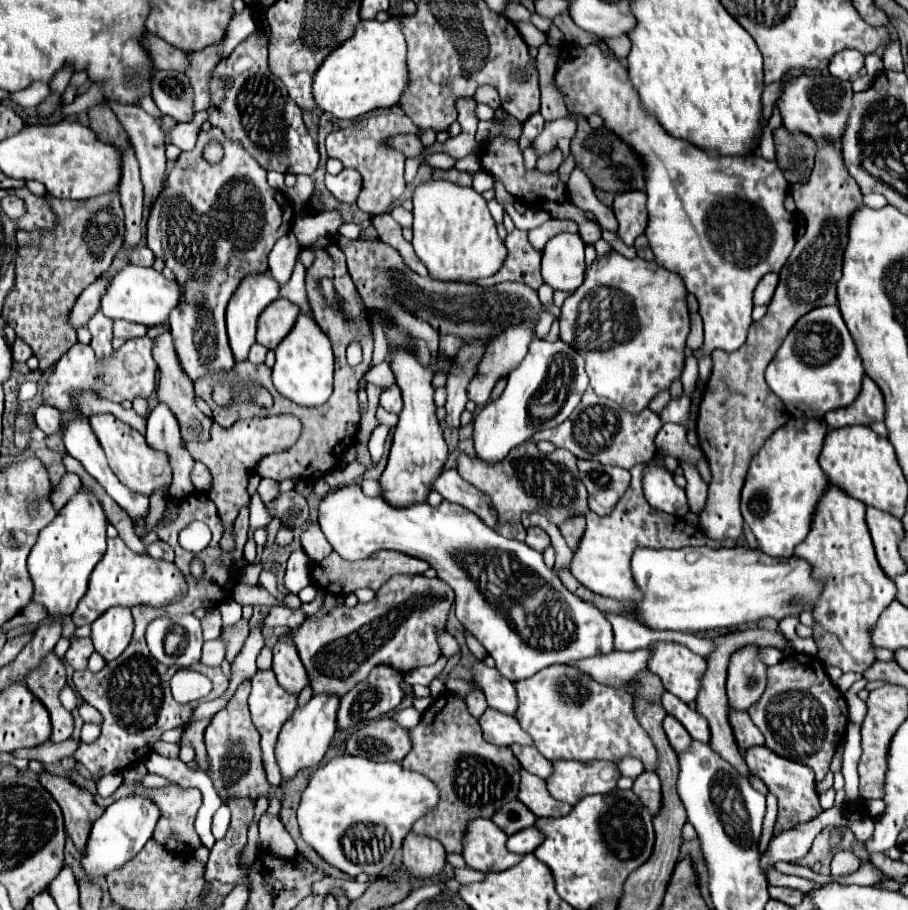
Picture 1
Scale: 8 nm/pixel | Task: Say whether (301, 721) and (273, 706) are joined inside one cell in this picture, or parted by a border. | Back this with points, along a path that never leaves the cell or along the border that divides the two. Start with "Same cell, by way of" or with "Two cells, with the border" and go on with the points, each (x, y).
Two cells, with the border (282, 781), (275, 757), (275, 745), (281, 732), (281, 727), (293, 716), (298, 706)

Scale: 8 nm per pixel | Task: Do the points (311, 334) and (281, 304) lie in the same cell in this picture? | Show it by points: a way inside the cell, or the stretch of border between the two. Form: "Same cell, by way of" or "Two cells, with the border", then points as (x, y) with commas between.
Two cells, with the border (275, 350), (277, 345), (289, 334), (293, 325), (295, 325), (297, 317), (302, 312)

